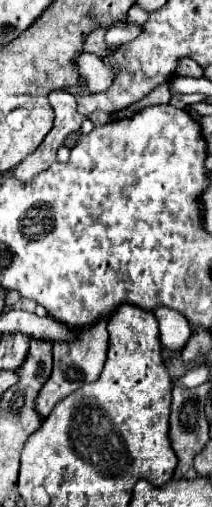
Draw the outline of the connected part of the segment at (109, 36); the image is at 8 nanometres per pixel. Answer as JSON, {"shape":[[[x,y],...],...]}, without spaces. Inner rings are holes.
{"shape":[[[129,25],[127,28],[111,28],[105,35],[107,45],[127,44],[141,33],[141,28]]]}

